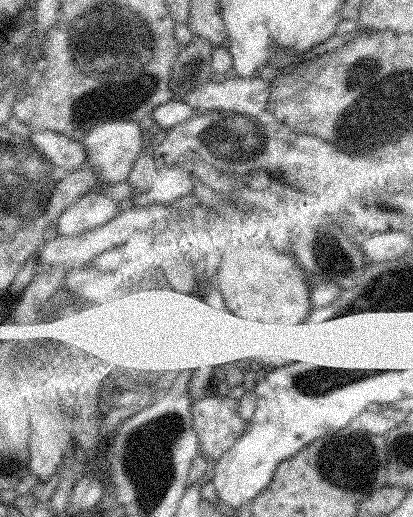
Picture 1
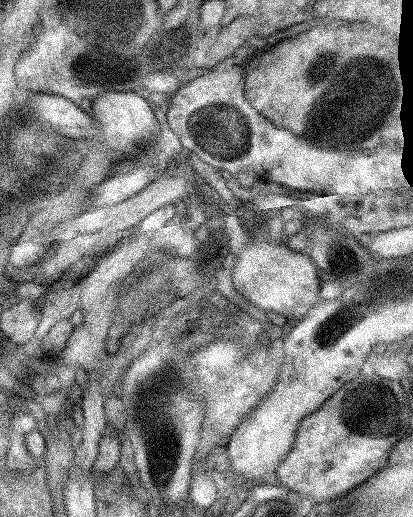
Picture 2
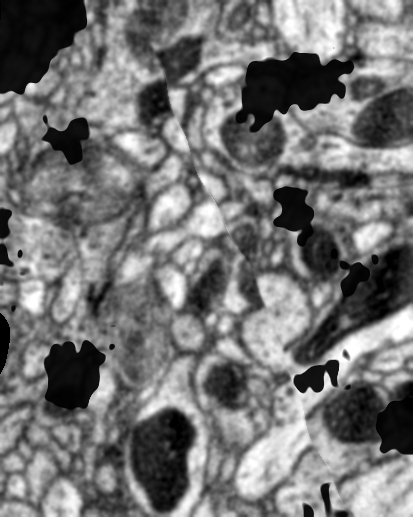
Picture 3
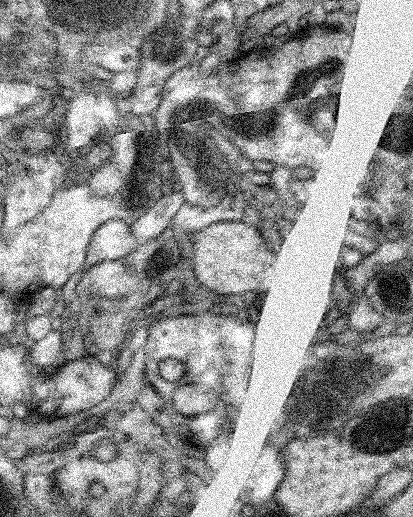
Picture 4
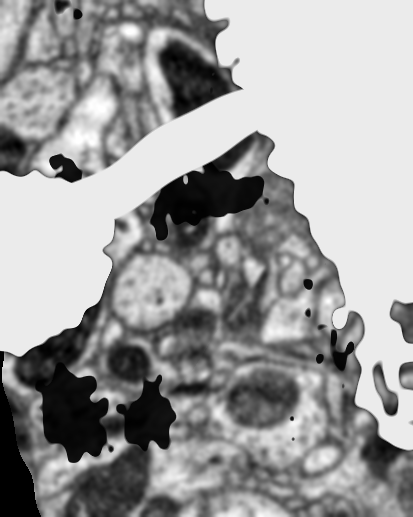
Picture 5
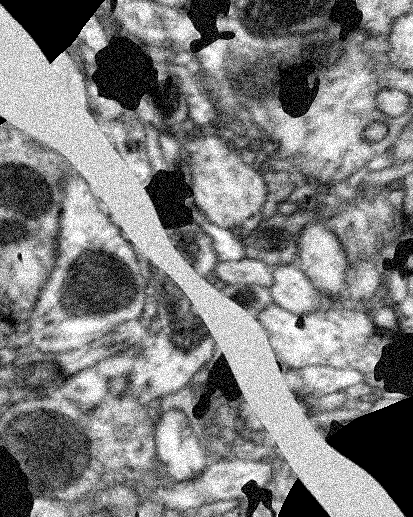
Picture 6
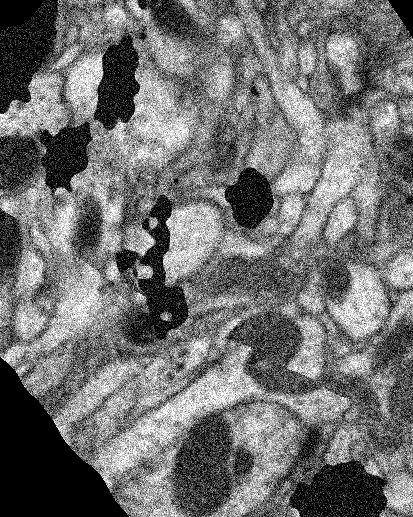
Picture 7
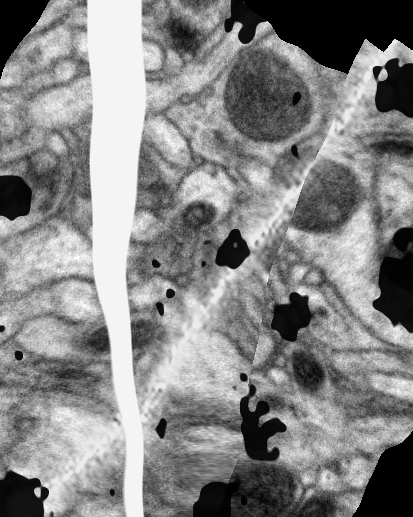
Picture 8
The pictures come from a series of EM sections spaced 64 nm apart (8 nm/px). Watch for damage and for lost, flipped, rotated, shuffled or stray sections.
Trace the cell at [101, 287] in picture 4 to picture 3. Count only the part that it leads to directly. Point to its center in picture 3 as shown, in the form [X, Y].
[189, 334]

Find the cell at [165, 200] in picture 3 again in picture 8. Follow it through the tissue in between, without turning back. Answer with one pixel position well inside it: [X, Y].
[142, 227]

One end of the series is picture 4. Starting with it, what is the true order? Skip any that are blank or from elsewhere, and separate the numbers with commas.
4, 6, 8, 7, 2, 1, 3, 5

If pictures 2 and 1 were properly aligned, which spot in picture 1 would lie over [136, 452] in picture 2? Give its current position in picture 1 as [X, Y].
[122, 488]

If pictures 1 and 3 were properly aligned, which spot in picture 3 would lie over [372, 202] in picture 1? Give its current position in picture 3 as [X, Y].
[367, 195]

